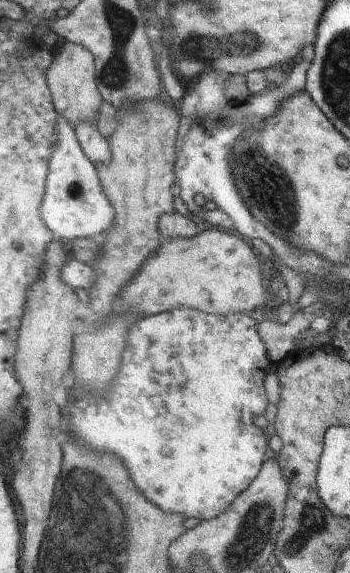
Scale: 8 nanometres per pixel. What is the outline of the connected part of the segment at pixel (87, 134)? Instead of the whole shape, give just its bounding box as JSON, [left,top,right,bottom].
[74,122,112,166]

